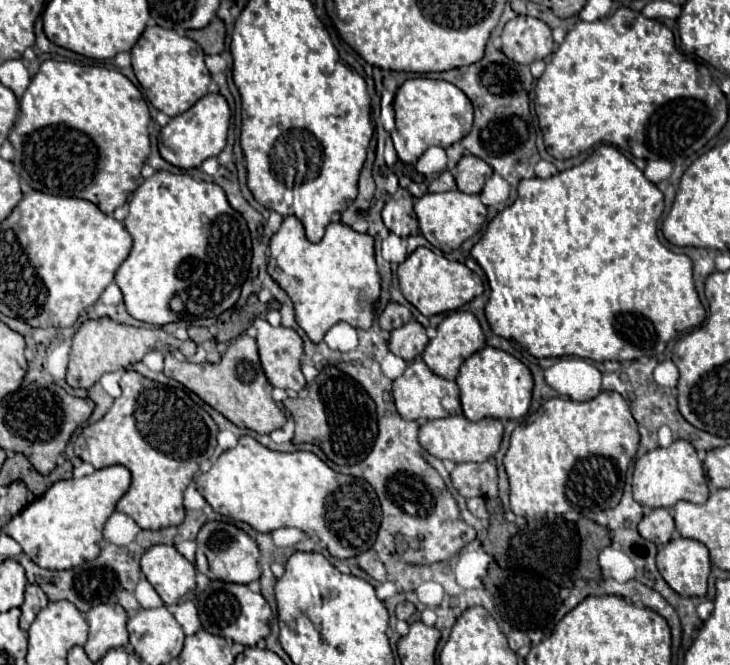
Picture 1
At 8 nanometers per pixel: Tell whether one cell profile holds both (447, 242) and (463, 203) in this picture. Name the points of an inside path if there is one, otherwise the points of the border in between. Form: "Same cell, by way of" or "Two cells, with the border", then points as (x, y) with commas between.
Same cell, by way of (454, 223)

